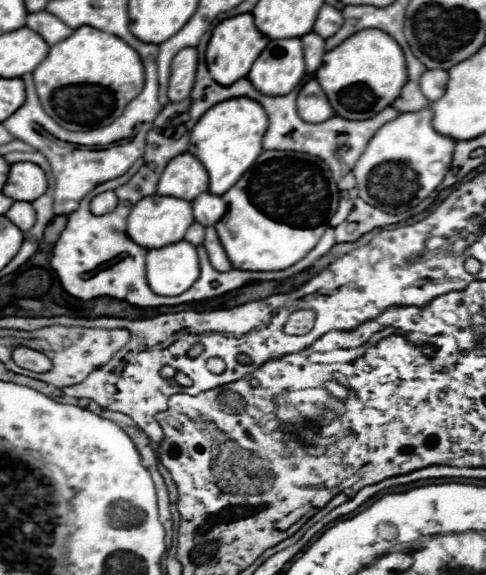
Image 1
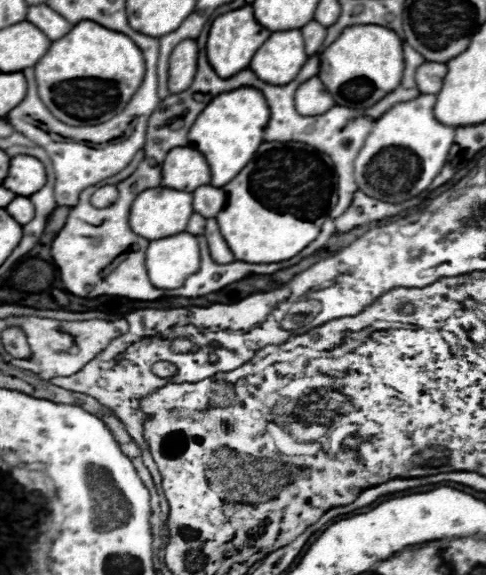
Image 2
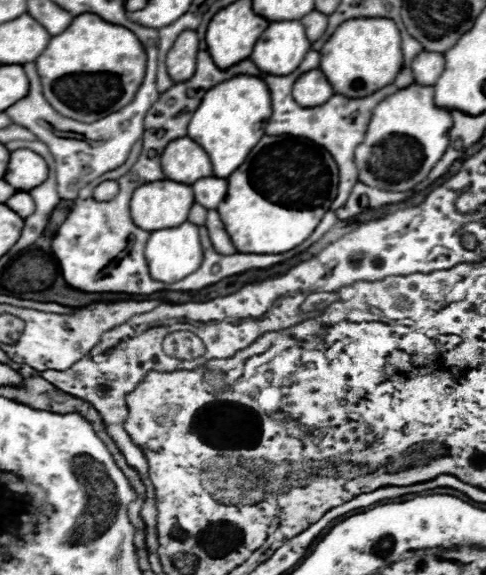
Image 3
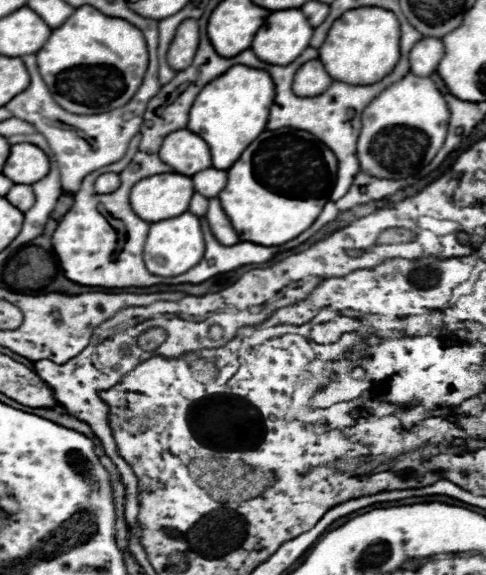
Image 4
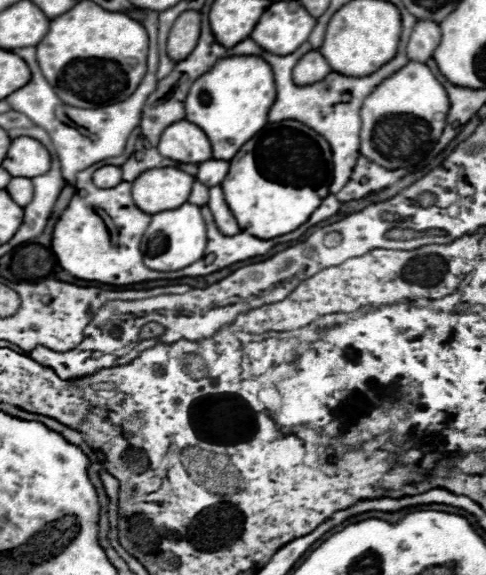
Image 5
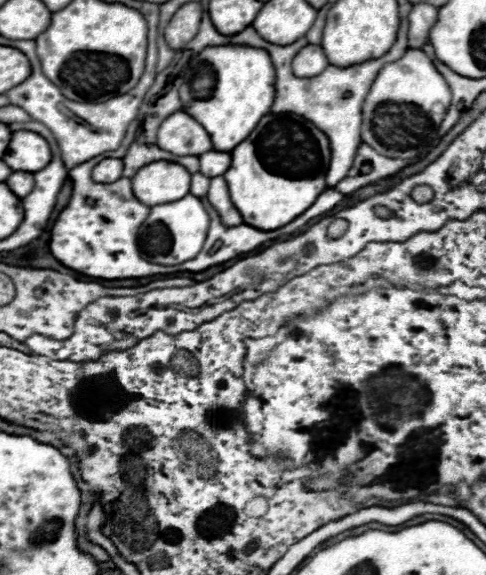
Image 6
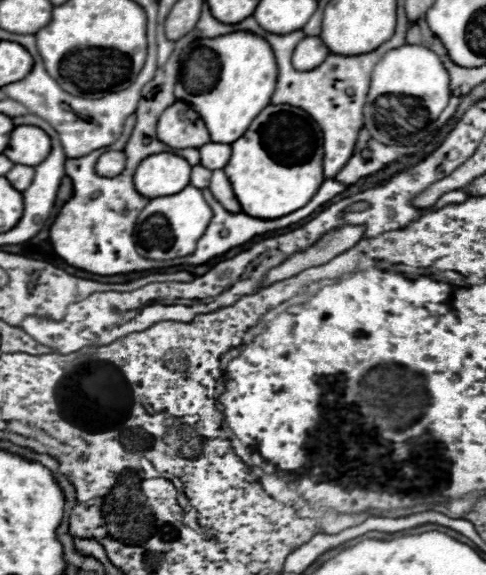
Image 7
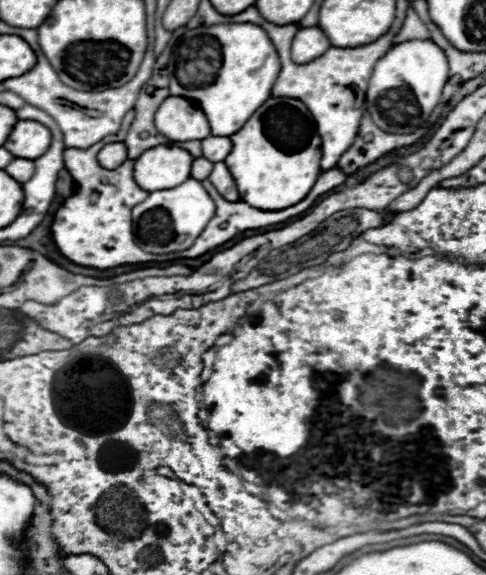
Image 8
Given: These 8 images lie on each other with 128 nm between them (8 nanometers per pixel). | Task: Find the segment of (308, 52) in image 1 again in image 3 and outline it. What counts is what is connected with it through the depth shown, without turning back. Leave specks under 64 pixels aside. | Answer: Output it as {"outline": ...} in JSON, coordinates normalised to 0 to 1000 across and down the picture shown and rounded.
{"outline":[[[642,17],[642,21],[630,24],[617,38],[621,38],[626,49],[630,49],[630,63],[646,73],[646,70],[654,70],[654,66],[667,59],[671,42],[675,42],[675,28],[663,24],[663,21],[654,21],[654,17]]]}

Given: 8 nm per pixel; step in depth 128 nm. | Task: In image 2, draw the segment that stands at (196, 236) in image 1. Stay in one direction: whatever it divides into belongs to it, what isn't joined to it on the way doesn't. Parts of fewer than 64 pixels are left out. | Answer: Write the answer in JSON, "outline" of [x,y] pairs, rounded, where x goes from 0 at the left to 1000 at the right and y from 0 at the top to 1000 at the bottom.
{"outline":[[[395,372],[383,400],[387,400],[391,407],[403,407],[403,410],[407,410],[407,407],[420,407],[420,390],[424,390],[424,379],[416,379],[412,372]]]}

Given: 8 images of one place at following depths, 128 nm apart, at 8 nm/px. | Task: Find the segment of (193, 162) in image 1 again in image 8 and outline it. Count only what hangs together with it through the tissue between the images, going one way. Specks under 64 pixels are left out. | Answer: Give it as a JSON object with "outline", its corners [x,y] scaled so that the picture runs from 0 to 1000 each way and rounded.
{"outline":[[[346,167],[321,191],[317,209],[325,230],[358,247],[420,243],[432,237],[432,216],[416,191],[370,167]]]}

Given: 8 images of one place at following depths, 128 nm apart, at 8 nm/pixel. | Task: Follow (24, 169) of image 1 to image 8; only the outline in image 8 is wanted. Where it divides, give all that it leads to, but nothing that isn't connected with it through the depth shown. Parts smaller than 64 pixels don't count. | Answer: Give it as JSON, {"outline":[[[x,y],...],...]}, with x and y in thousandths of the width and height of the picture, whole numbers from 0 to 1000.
{"outline":[[[37,209],[37,219],[21,230],[8,257],[37,275],[70,278],[99,261],[103,240],[103,226],[91,216],[70,209]]]}

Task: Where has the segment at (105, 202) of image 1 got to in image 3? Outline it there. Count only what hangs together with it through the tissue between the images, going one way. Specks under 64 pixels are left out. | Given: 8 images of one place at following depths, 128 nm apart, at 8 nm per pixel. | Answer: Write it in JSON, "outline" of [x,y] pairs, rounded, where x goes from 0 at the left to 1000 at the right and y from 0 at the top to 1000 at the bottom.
{"outline":[[[218,313],[218,317],[210,317],[193,327],[189,341],[198,348],[230,348],[239,337],[243,337],[243,317],[239,313]]]}

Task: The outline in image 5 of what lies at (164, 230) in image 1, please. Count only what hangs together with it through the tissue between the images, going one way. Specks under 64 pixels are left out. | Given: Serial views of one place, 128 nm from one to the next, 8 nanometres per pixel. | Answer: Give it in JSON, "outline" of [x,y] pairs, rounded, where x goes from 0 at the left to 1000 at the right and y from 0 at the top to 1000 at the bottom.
{"outline":[[[313,292],[272,317],[272,344],[292,369],[321,372],[374,358],[391,341],[395,320],[399,306],[366,292]]]}

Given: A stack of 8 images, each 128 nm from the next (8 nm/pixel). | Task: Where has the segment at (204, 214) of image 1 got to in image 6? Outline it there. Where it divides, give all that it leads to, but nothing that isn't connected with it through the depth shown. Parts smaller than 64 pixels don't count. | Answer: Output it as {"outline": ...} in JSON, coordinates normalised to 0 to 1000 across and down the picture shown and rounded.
{"outline":[[[432,261],[432,268],[412,268],[412,299],[428,310],[457,306],[473,292],[473,268]]]}

